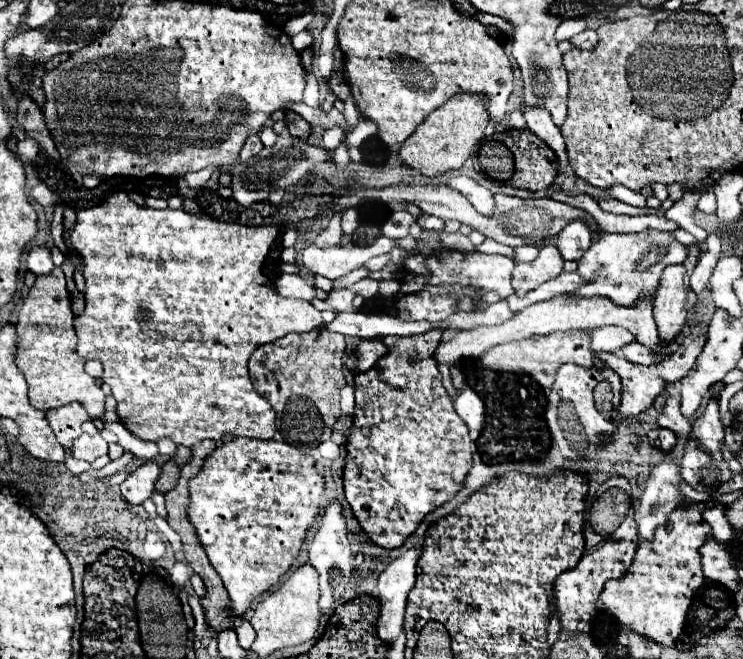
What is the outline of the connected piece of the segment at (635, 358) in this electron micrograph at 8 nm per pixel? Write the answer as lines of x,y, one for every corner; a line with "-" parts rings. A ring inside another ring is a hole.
636,341
626,345
626,347
622,347
622,357
626,357
630,363
644,365
644,367
654,365
654,361
656,361
656,355
652,351
648,351
644,345
636,343

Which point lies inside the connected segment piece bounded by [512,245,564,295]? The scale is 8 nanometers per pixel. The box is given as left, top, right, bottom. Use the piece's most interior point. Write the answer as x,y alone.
526,276

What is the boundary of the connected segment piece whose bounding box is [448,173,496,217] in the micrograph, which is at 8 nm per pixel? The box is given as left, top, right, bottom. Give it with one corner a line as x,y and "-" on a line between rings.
454,175
450,181
448,181
450,187
454,187
456,191
460,191
472,205
478,213
486,215
486,217
492,217
496,213
496,203
494,203
494,195
482,187
478,181
474,181
472,177
468,175

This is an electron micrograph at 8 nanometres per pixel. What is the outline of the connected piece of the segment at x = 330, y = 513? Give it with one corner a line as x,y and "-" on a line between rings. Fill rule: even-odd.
332,503
326,507
326,513
322,517
320,529
316,531
308,557
310,565
318,571
320,575
320,587
322,587
322,597
320,597
320,609
324,615
332,615
334,609
338,607
340,599
344,597
344,589
350,583
352,577
352,553
350,553
350,541
346,537
346,519
340,513
340,505

